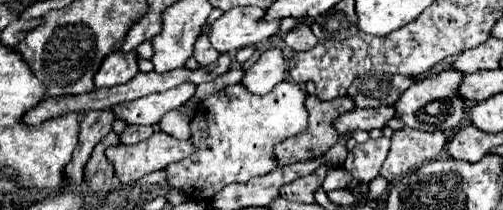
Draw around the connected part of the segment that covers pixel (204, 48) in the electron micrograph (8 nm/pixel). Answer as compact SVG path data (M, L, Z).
M209 24L203 26L199 38L195 40L193 56L195 56L195 60L197 60L201 66L211 64L211 62L215 62L215 60L219 58L219 52L217 52L217 50L211 46L211 42L209 42Z

